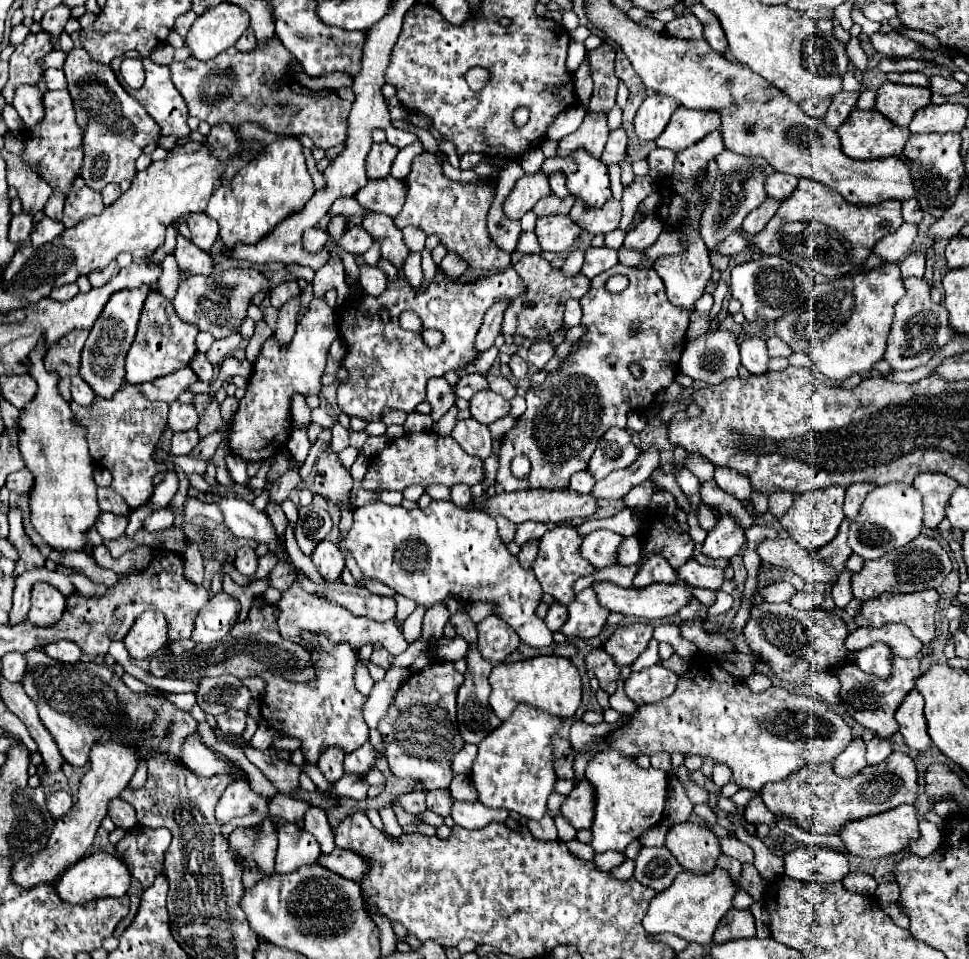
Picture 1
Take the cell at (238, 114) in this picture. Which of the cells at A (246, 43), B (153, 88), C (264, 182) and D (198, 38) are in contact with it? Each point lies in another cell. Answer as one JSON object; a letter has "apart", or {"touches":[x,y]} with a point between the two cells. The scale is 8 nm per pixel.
{"A":{"touches":[244,51]},"B":{"touches":[178,90]},"C":{"touches":[292,135]},"D":{"touches":[211,58]}}

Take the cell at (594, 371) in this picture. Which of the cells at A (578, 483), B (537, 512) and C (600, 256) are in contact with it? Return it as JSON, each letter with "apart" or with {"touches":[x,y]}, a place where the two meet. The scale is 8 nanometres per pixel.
{"A":{"touches":[573,474]},"B":{"touches":[537,488]},"C":{"touches":[605,270]}}

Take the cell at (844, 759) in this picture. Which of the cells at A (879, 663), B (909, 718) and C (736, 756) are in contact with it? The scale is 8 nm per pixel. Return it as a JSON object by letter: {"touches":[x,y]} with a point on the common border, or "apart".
{"A":"apart","B":"apart","C":{"touches":[843,750]}}

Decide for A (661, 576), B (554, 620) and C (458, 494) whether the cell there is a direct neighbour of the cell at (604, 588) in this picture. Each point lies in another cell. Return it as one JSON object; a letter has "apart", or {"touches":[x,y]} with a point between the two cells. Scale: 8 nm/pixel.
{"A":{"touches":[654,582]},"B":"apart","C":"apart"}

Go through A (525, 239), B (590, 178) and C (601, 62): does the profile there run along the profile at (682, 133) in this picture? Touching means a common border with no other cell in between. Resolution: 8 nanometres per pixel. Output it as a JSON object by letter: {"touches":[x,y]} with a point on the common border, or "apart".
{"A":"apart","B":"apart","C":"apart"}

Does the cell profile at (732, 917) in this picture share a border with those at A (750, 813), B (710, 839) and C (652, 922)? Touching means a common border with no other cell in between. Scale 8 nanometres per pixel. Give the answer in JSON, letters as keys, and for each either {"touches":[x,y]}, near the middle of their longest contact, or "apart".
{"A":"apart","B":"apart","C":{"touches":[718,922]}}

